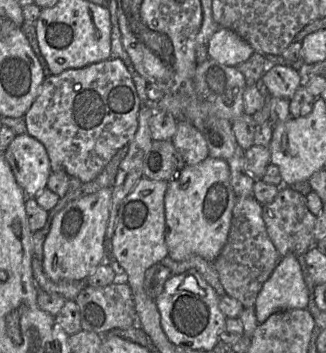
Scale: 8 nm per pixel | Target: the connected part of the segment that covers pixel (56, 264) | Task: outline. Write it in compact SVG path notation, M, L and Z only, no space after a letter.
M112 187L77 198L53 218L44 242L43 269L54 282L88 279L106 260L106 229L110 215Z

